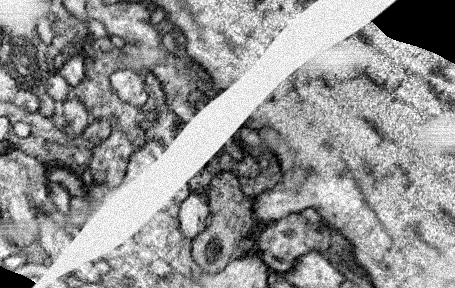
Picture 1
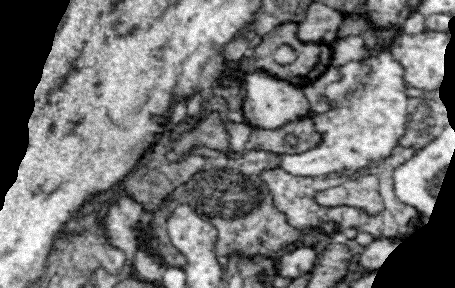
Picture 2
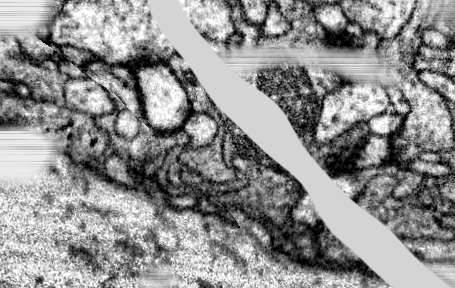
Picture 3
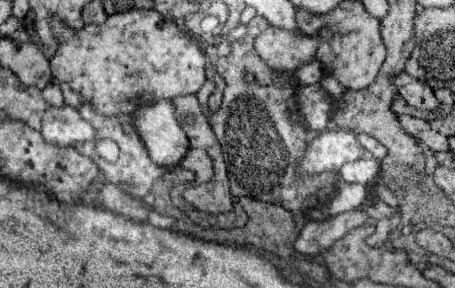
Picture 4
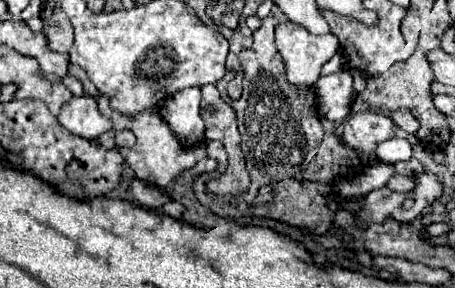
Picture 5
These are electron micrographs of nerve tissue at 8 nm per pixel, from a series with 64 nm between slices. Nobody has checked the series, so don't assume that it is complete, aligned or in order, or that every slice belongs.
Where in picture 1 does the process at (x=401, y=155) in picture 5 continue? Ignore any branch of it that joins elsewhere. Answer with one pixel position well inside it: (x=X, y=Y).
(x=73, y=71)

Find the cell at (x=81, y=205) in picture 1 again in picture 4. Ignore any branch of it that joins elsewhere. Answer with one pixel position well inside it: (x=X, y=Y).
(x=313, y=74)

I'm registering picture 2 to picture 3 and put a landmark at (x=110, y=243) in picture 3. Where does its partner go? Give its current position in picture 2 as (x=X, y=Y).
(x=160, y=17)

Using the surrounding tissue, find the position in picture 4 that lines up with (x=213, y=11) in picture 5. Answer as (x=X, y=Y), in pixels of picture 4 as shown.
(x=192, y=23)

